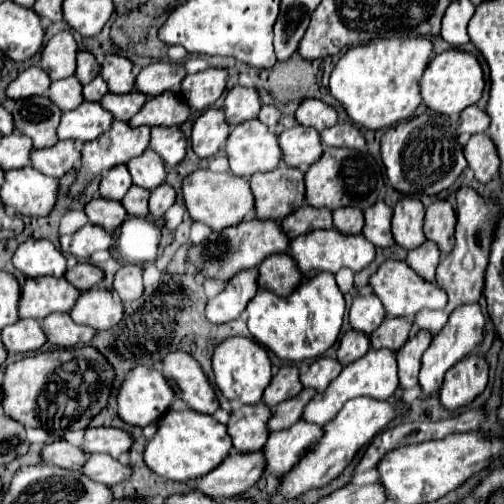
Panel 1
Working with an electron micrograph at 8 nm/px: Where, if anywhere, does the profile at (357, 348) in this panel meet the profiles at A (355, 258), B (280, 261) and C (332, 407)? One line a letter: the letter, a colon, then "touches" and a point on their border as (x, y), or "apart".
A: apart
B: apart
C: touches (357, 359)

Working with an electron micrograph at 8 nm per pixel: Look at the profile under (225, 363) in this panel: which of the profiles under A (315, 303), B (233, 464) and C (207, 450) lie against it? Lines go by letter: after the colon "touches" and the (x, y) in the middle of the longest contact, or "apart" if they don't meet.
A: touches (258, 343)
B: apart
C: apart

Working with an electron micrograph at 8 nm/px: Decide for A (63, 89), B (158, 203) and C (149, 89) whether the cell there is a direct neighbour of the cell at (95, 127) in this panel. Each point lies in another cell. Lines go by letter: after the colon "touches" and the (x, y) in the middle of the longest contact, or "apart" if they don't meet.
A: touches (74, 107)
B: apart
C: apart

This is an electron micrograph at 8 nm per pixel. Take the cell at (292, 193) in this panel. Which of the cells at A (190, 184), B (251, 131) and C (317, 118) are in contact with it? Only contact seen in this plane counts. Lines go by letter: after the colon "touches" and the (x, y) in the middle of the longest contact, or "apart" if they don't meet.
A: touches (253, 197)
B: touches (266, 171)
C: apart

